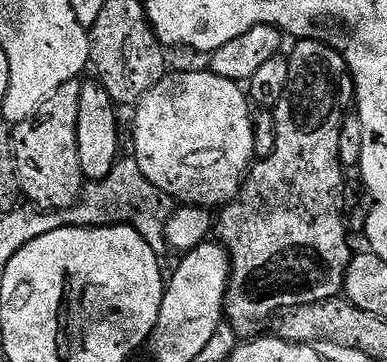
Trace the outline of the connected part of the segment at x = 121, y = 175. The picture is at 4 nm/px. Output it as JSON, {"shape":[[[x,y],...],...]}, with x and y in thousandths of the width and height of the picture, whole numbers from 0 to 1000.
{"shape":[[[315,434],[292,470],[261,500],[233,500],[214,517],[204,552],[191,564],[194,622],[204,630],[287,627],[297,619],[333,619],[357,635],[388,685],[408,707],[437,691],[432,619],[447,597],[452,555],[401,514],[364,475],[346,434]]]}

